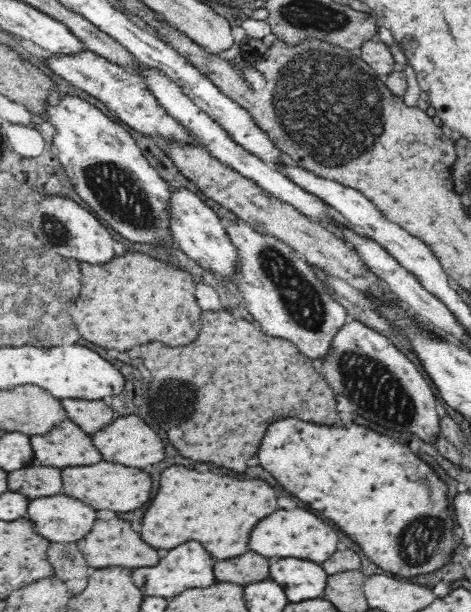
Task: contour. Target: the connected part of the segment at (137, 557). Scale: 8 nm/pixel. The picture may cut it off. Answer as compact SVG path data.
M98 519L92 527L92 531L78 543L80 551L84 553L86 557L86 563L90 567L116 567L116 565L122 565L122 567L154 567L154 563L158 563L158 555L156 555L156 549L150 547L148 543L144 543L140 539L140 535L130 527L130 523L122 521L122 519L110 519L110 521L102 521Z

